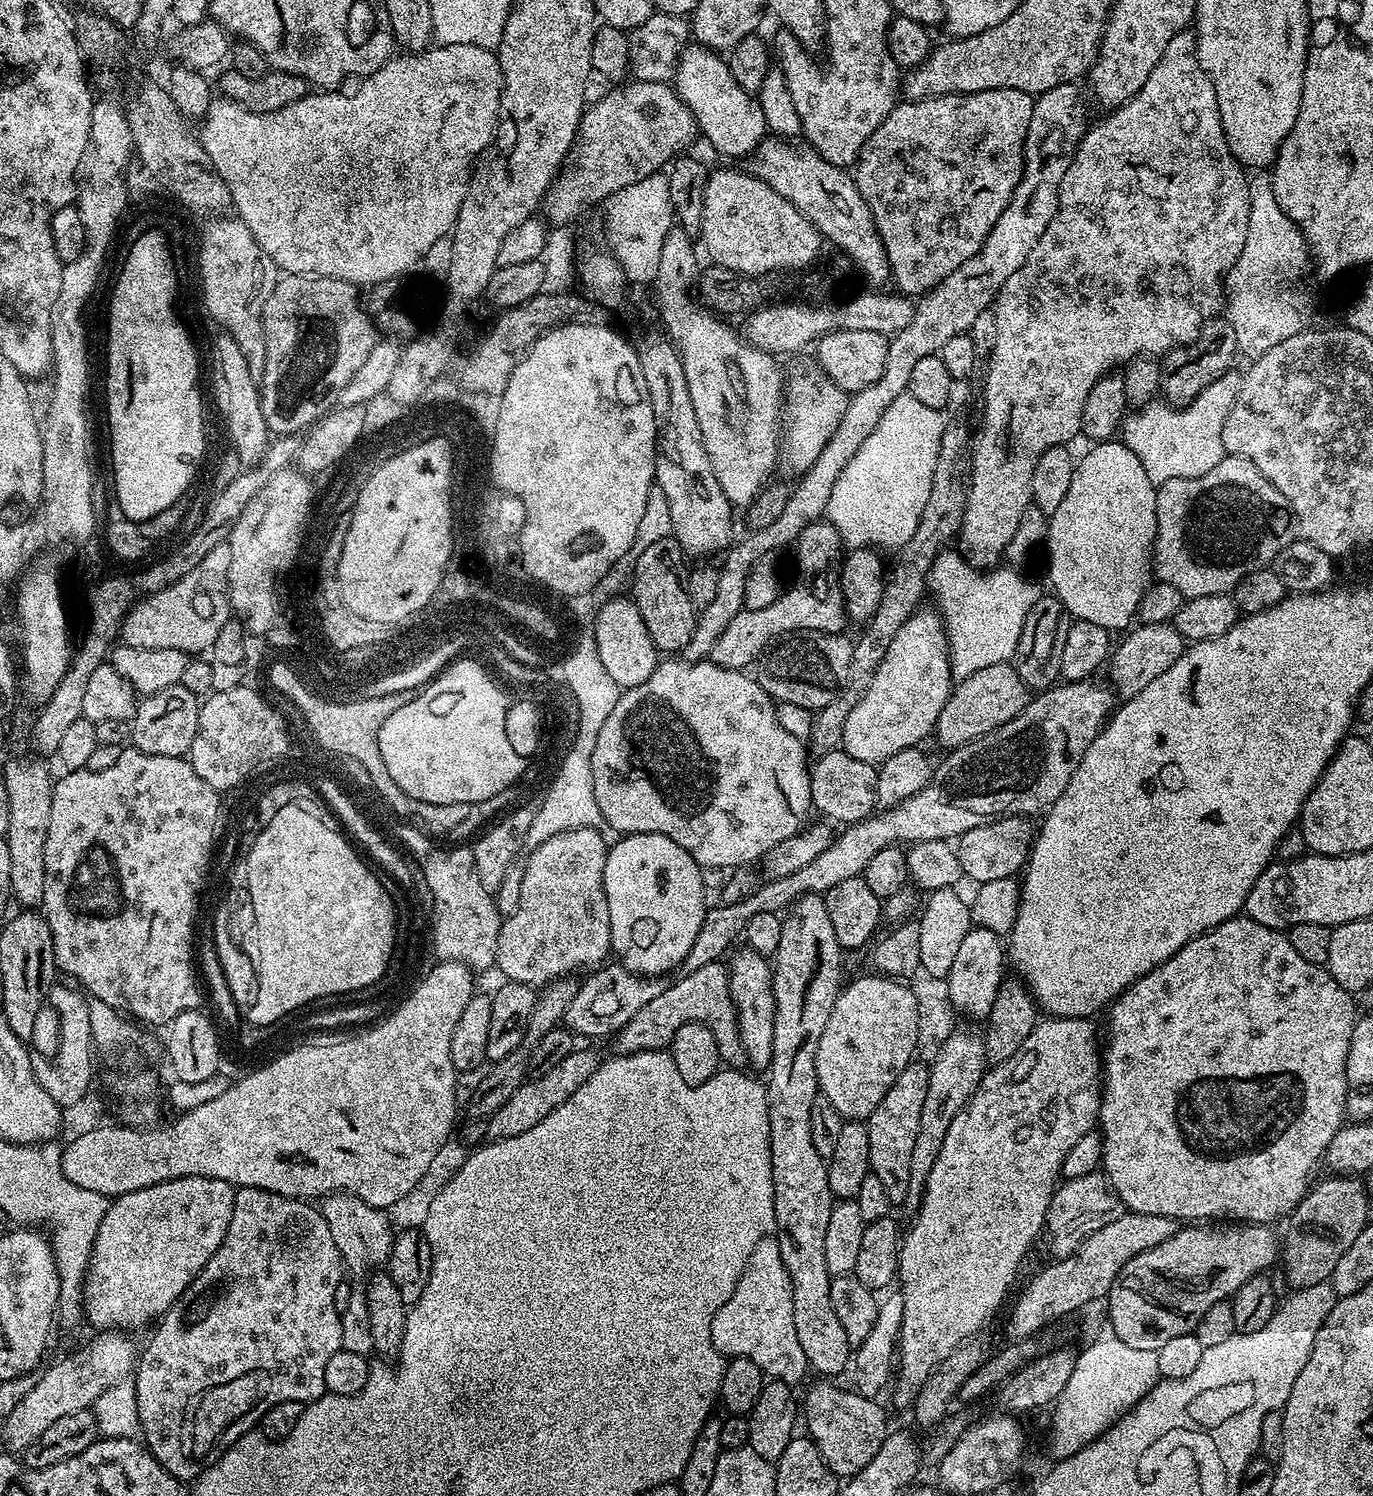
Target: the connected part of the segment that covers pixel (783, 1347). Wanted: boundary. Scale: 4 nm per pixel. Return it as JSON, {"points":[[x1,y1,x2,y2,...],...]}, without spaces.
{"points":[[775,1235,763,1236,758,1246,750,1250,730,1298,712,1315,710,1338,721,1356,754,1362,769,1381,797,1386,804,1375,809,1375,806,1354,798,1346,792,1325,792,1282,784,1274,780,1243]]}

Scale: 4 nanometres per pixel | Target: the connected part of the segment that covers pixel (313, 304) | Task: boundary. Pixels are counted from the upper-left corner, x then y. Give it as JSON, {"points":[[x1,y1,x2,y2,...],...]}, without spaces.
{"points":[[284,274,279,277,281,280,271,285,270,291,265,295,264,297,264,333,266,334,266,358,264,359,265,367,262,373,262,378,266,380,264,384,262,384,262,395,260,397,260,401,262,402,262,410,264,411,264,417,266,418,266,426,268,427,269,433,275,434,277,437,281,436,296,436,297,434,303,433,305,430,311,429,313,425,315,425,317,422,324,419,326,415,328,415,329,412,331,412,334,408,334,405,337,403,339,394,341,390,344,389,346,386,346,382,350,382,350,378,354,378,354,374,358,374,358,369,362,367,362,362,366,362,366,358,370,358,370,350,374,350,374,346,376,345,377,339,378,339,378,333,376,333,376,330,378,331,377,325,374,323,372,325,372,320,370,317,367,316,366,313,363,312,362,309,360,309,360,296,358,293,357,285,355,284,348,284,344,280,335,280,334,278,330,278,329,276,294,276,291,274]]}

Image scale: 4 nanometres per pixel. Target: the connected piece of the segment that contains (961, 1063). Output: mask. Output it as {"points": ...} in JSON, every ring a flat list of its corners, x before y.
{"points":[[953,1030,935,1052,936,1057,928,1064,926,1103,922,1106,922,1114,918,1118,918,1138,914,1138,914,1154,910,1158,910,1186,902,1205,903,1211,908,1211,908,1214,919,1210,924,1183,928,1180,939,1152,942,1151,942,1142,946,1142,946,1130,950,1130,950,1122,954,1122,954,1118,975,1094,976,1087,986,1071,984,1037,979,1031]]}

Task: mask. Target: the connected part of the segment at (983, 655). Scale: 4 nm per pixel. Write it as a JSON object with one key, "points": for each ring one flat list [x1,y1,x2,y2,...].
{"points":[[949,550,940,551,927,578,927,591,936,595,935,607,942,613,943,629,948,642,948,661,952,663,952,675,956,678,974,674,986,666,1011,661,1016,655,1018,638,1022,638,1022,626,1026,626,1026,614,1030,614,1030,606,1034,606,1034,602,1038,602,1042,595,1041,589,1038,590,1030,581,1023,580,1016,573,1019,571,1011,567,1003,566,1004,568,996,568,993,572,979,572,975,563,961,556]]}

